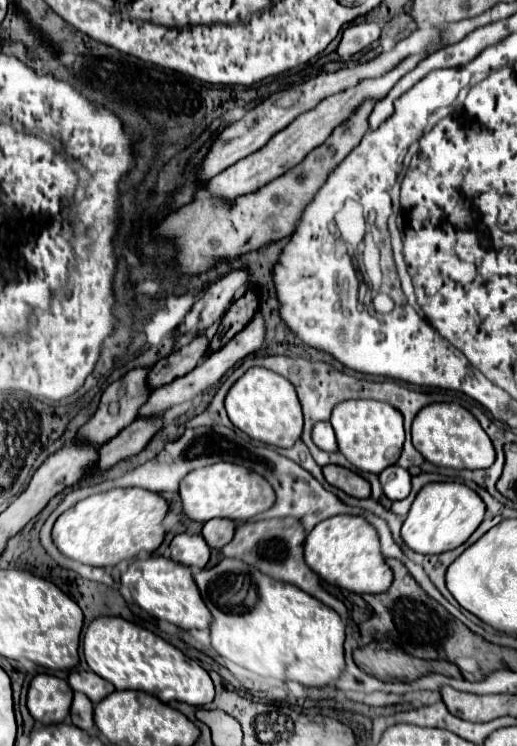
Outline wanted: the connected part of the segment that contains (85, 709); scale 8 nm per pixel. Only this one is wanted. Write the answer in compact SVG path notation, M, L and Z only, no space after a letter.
M75 692L73 704L71 704L71 722L81 728L81 730L91 730L93 728L93 702L81 694Z

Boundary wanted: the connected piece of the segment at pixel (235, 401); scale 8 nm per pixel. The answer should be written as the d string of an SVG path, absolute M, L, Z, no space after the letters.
M249 368L227 392L225 396L225 410L229 420L235 428L245 432L249 438L279 446L279 448L291 448L303 432L303 412L301 402L295 396L295 388L289 380L281 378L273 370L265 368Z

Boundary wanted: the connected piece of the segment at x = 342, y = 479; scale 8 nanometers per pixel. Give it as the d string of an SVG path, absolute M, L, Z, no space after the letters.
M325 466L323 468L323 476L325 476L325 480L331 486L347 492L349 496L355 496L355 498L369 498L371 496L369 482L365 478L361 478L359 474L351 472L349 468L343 468L343 466Z

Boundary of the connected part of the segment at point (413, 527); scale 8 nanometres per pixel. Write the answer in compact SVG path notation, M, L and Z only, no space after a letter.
M433 482L423 486L415 502L411 504L407 520L401 528L401 536L411 550L419 554L437 554L453 550L467 542L467 538L479 528L483 518L485 504L471 488L459 482Z

